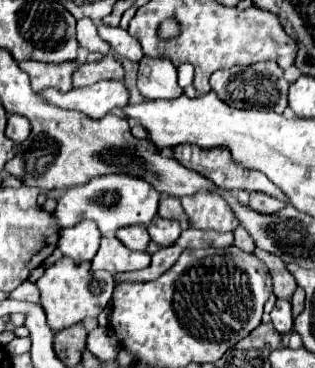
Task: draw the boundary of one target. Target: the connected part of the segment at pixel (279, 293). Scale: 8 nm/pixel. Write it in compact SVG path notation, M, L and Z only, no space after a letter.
M256 249L254 255L260 257L266 263L266 267L270 269L270 275L272 275L272 281L274 281L274 295L278 299L292 299L298 285L296 285L296 279L286 269L286 265L282 263L282 259L278 259L278 257L262 251L262 249Z

